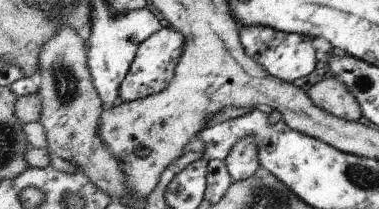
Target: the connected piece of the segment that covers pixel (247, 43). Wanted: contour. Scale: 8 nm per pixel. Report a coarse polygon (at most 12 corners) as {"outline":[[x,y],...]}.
{"outline":[[248,26],[245,52],[279,80],[316,68],[313,37]]}

